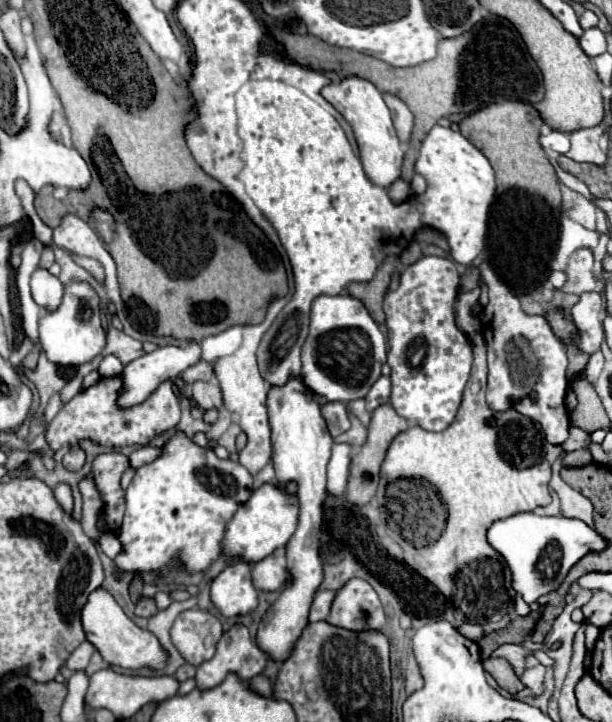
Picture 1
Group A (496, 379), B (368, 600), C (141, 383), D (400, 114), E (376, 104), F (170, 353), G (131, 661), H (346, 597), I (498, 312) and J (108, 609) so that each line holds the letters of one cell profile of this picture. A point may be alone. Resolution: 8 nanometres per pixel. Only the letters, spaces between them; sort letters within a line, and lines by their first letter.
A I
B H
C F
D
E
G J

